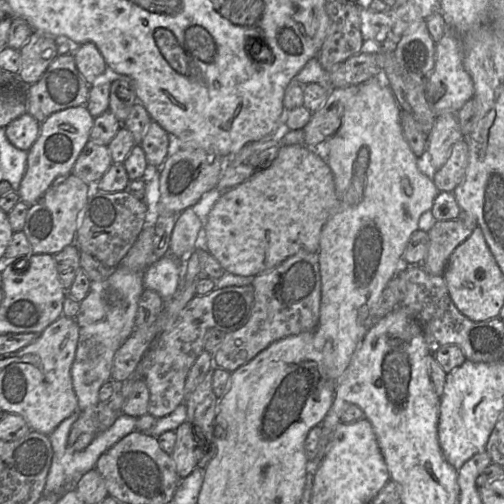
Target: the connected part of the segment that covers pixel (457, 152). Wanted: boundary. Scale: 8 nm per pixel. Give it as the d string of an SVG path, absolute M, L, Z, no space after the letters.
M462 139L452 146L447 161L432 177L438 191L453 192L462 181L467 165L468 146L466 140Z

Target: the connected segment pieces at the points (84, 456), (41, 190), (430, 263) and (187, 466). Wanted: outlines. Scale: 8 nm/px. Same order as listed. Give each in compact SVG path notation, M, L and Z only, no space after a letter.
M75 411L71 416L63 420L48 436L52 445L53 456L45 483L44 495L61 493L66 488L67 490L70 490L73 485L77 484L79 479L85 473L95 468L98 459L103 453L105 453L109 448L115 445L126 435L136 430L137 418L122 414L117 418L117 420L110 428L101 433L98 433L85 449L80 451L74 451L68 446L68 437L71 428L75 421L79 418L79 415L80 411Z
M86 105L66 108L51 114L40 125L37 140L27 151L27 167L18 194L28 205L36 203L53 184L54 180L72 173L73 166L90 140L94 117Z
M463 211L452 220L435 222L427 231L428 251L420 266L431 275L442 276L452 252L476 227L475 218Z
M187 420L175 431L176 442L171 457L181 479L187 477L198 466L200 444L193 431L192 424Z

